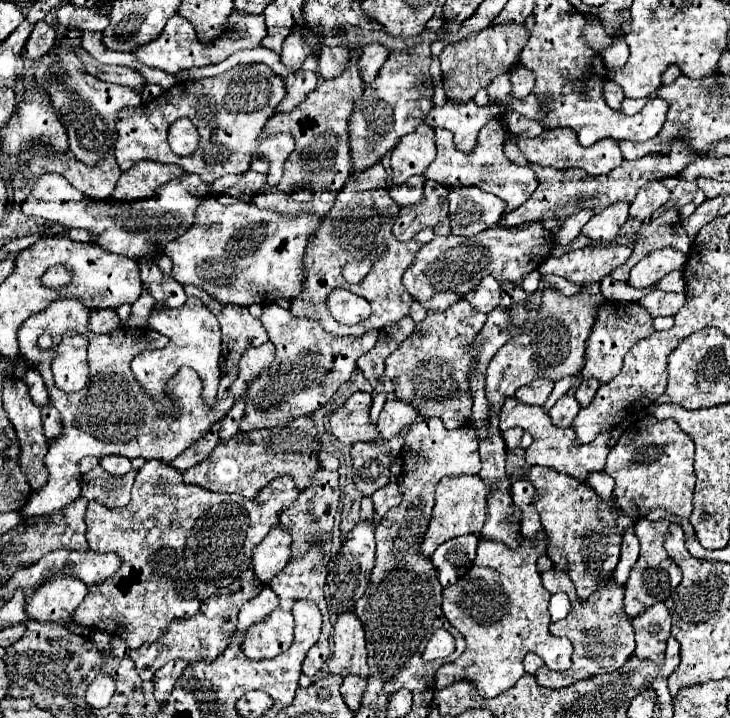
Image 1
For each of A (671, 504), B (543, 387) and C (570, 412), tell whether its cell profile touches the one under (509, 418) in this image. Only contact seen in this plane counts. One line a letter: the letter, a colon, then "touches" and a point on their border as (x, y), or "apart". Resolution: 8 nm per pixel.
A: touches (605, 459)
B: touches (526, 403)
C: touches (555, 424)

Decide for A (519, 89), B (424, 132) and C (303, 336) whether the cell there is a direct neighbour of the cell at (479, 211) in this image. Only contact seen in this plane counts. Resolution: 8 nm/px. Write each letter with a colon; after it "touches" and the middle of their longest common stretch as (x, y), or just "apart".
A: apart
B: apart
C: apart

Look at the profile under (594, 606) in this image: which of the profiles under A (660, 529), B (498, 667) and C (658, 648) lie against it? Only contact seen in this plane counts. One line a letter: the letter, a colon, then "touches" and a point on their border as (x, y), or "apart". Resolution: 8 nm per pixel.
A: touches (623, 604)
B: touches (571, 654)
C: touches (634, 636)

